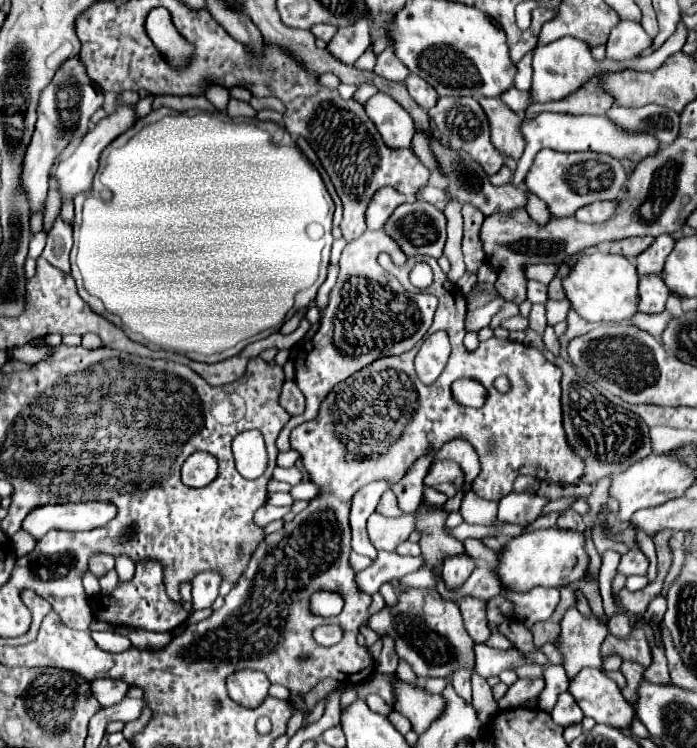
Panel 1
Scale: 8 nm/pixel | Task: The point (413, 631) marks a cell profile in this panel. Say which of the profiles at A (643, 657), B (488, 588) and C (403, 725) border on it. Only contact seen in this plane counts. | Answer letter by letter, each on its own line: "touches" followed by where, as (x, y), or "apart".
A: apart
B: touches (443, 597)
C: apart

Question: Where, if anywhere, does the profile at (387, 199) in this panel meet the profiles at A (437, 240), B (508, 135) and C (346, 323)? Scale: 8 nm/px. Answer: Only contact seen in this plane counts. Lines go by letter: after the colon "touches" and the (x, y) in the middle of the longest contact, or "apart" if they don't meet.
A: touches (392, 212)
B: apart
C: touches (375, 229)

